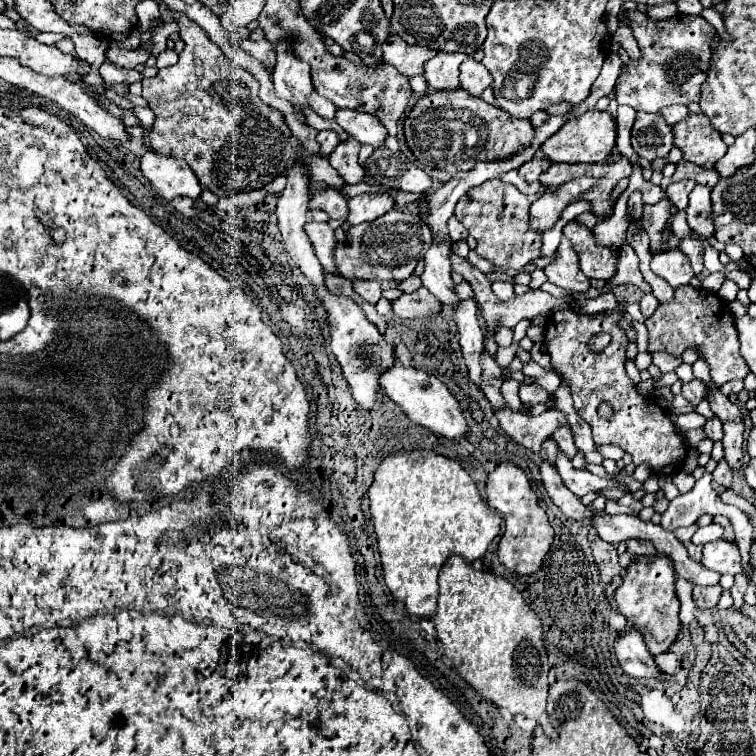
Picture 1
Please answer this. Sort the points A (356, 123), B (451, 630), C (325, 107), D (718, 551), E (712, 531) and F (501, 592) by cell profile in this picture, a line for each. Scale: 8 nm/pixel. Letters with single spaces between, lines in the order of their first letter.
A
B F
C
D
E

